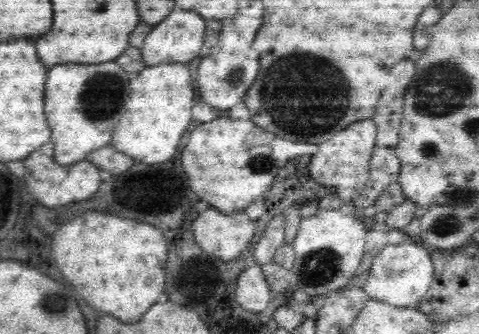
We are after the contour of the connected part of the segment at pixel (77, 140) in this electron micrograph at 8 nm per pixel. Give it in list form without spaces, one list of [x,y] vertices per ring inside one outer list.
[[[119,63],[59,65],[49,71],[45,89],[45,115],[53,131],[55,161],[61,165],[85,160],[90,151],[111,143],[111,135],[121,115],[125,115],[125,99],[129,95],[129,73]]]

